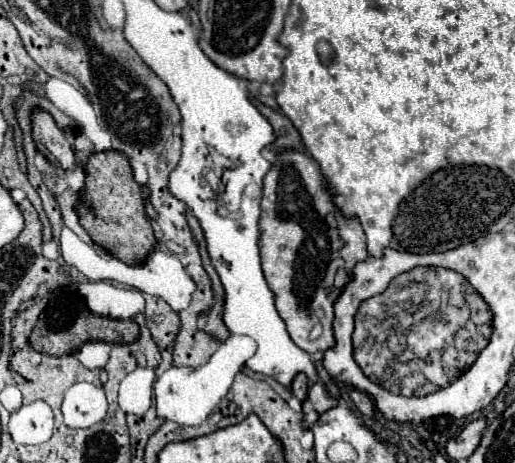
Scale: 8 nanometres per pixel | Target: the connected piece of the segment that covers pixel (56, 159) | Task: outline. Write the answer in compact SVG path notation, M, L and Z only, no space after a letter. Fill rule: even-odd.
M37 111L33 115L33 139L37 143L37 151L43 153L49 163L65 171L75 169L73 147L49 113Z

